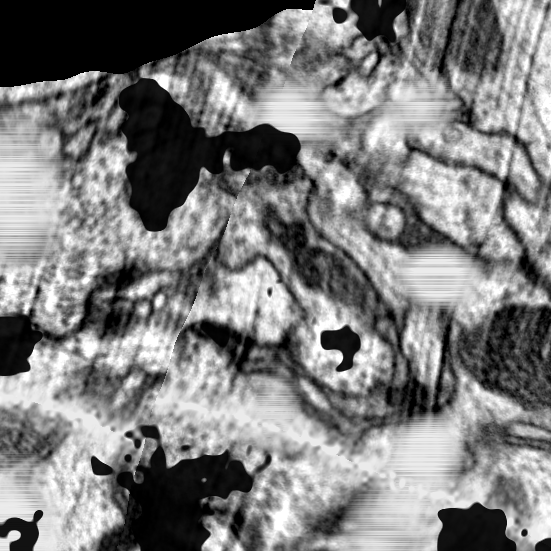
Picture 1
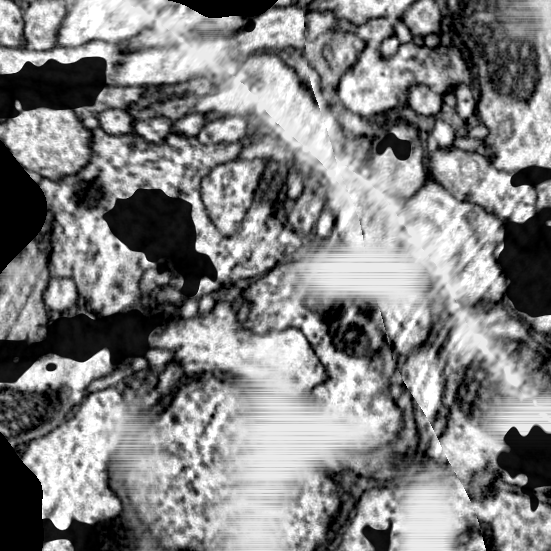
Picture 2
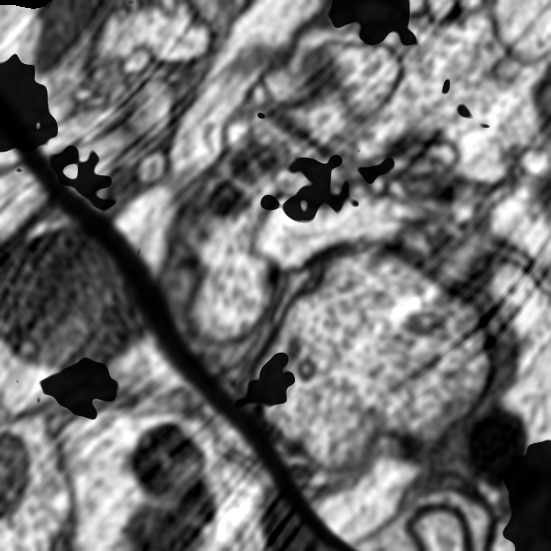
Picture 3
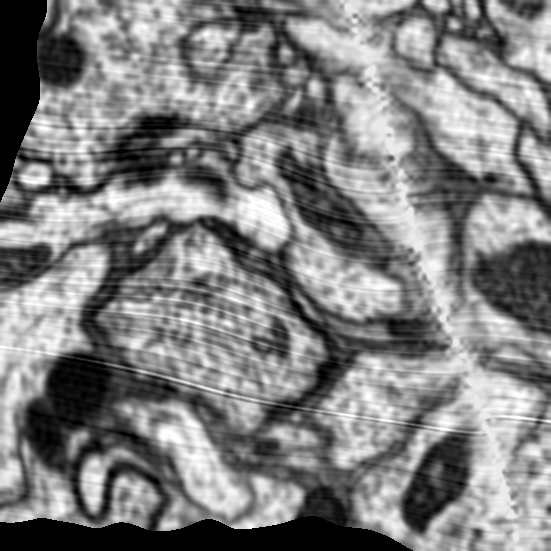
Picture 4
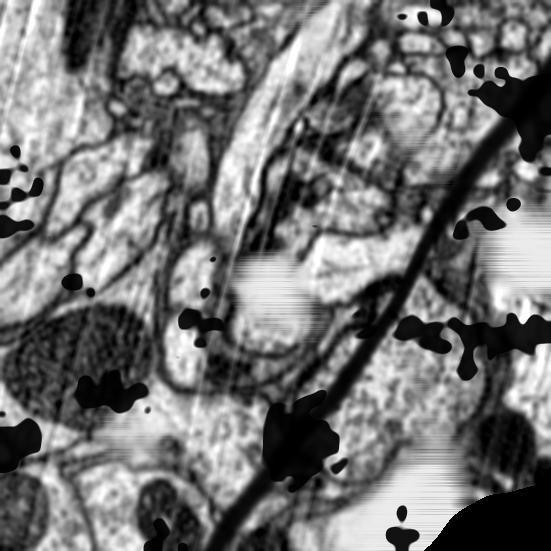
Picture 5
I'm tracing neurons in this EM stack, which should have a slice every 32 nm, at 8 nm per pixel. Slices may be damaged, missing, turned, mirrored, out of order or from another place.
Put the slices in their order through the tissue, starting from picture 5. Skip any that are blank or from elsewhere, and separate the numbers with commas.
5, 3, 2, 1, 4

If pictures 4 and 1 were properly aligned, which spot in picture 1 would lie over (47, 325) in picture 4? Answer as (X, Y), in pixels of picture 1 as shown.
(87, 503)

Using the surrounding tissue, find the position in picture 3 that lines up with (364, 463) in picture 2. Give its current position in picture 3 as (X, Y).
(231, 356)

